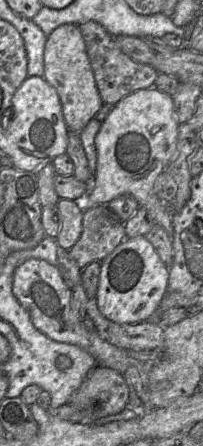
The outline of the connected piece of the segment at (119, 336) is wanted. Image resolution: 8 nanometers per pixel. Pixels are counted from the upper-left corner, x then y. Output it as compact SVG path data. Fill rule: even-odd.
M96 297L88 298L86 314L99 336L119 348L142 351L161 349L163 346L164 329L157 323L143 321L134 324L117 324L112 322L99 313Z

